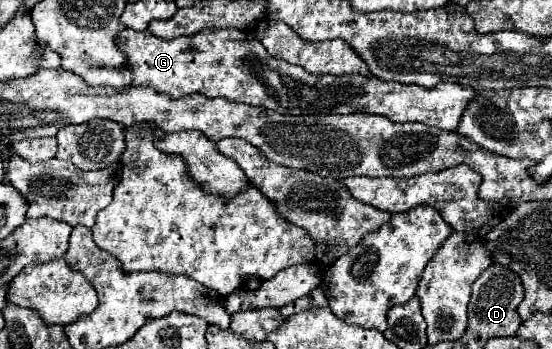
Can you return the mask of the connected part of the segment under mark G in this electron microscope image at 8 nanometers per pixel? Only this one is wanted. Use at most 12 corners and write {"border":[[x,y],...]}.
{"border":[[125,28],[133,86],[457,132],[475,92],[309,74],[251,32]]}

